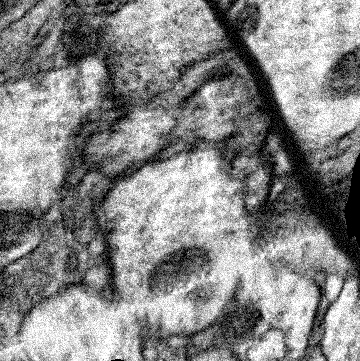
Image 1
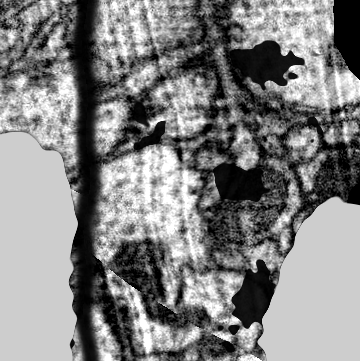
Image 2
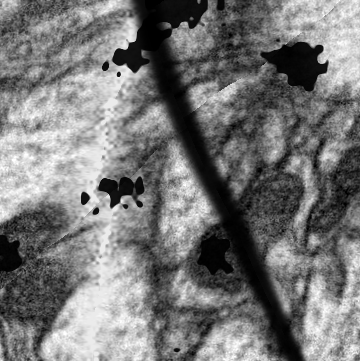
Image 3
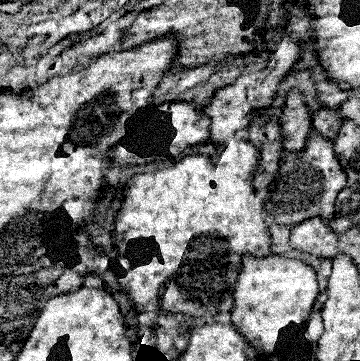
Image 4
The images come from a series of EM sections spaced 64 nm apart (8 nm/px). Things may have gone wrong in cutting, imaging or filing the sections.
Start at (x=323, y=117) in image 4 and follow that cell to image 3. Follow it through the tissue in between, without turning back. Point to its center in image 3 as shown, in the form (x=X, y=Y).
(x=301, y=137)

